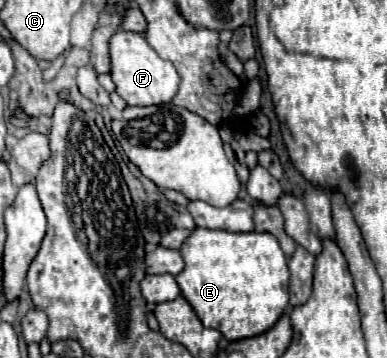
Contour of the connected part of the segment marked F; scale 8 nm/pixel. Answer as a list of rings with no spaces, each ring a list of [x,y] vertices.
[[[117,30],[109,40],[111,52],[111,78],[117,86],[117,94],[129,106],[153,106],[167,104],[179,90],[179,74],[169,60],[163,60],[145,40],[143,34]]]

